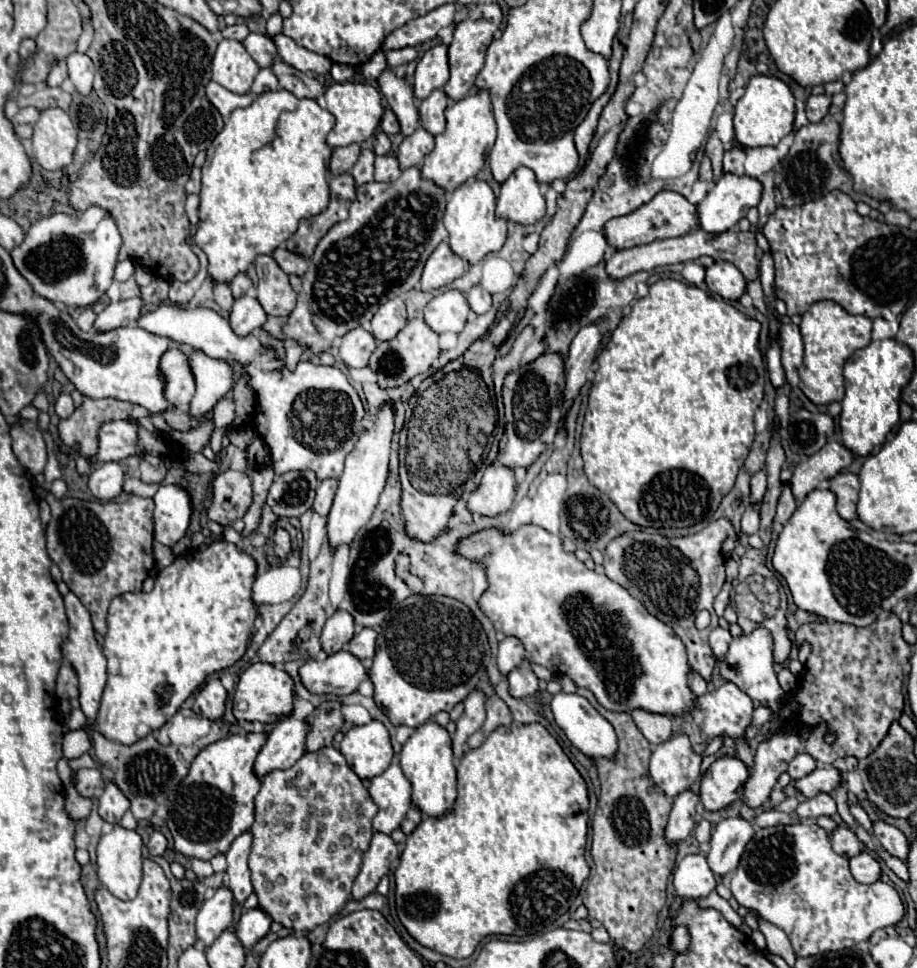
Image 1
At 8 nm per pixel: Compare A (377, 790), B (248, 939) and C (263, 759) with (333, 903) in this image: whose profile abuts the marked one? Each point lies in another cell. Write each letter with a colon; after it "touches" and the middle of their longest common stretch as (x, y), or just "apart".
A: touches (374, 803)
B: touches (266, 913)
C: touches (286, 768)

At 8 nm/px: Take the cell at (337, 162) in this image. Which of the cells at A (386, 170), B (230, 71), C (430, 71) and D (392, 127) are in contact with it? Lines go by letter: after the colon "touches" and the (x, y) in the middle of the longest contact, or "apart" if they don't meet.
A: apart
B: apart
C: apart
D: apart

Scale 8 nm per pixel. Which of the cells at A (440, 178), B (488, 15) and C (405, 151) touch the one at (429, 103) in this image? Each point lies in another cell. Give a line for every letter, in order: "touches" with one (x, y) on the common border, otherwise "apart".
A: touches (445, 121)
B: touches (446, 95)
C: touches (427, 131)

